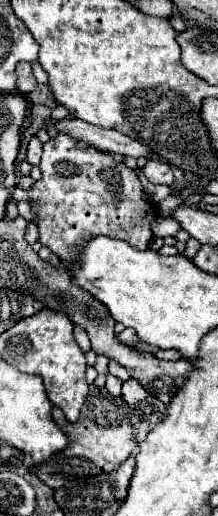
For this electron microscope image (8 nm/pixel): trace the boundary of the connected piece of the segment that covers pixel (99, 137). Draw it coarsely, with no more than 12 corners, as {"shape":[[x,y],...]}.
{"shape":[[76,118],[42,122],[98,150],[154,158],[140,142],[118,130]]}

